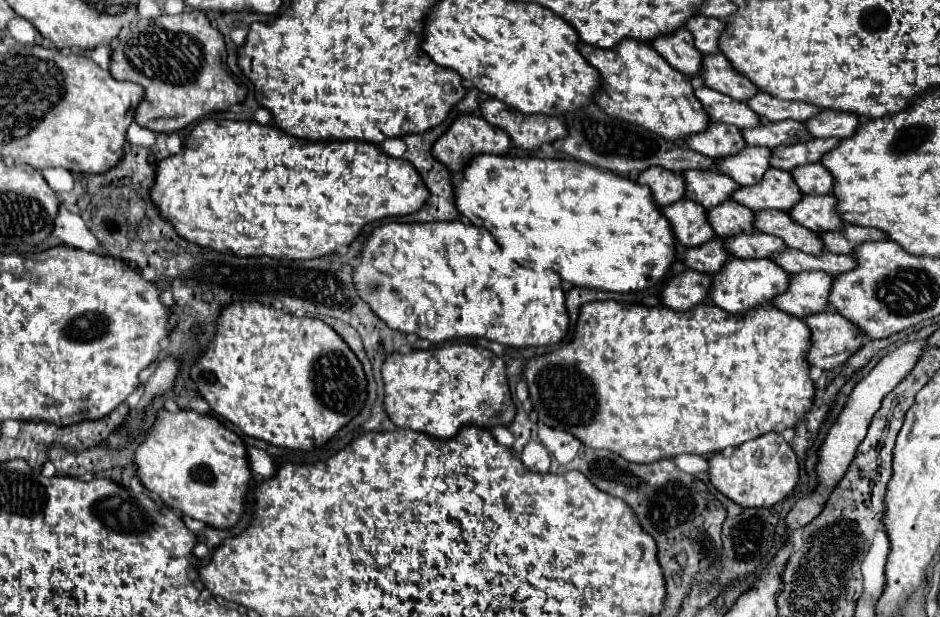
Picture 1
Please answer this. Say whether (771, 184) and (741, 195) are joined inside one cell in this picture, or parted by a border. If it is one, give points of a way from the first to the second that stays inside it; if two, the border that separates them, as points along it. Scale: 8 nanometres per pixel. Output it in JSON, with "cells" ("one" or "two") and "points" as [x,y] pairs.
{"cells":"one","points":[[757,197]]}

